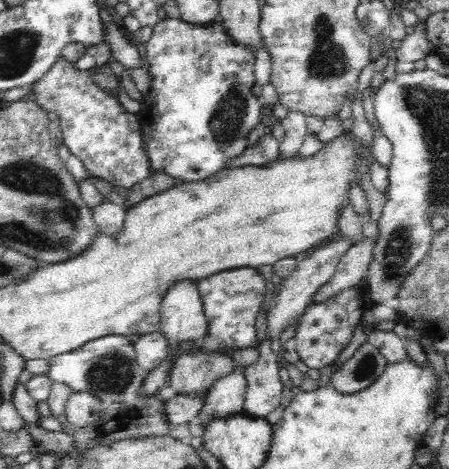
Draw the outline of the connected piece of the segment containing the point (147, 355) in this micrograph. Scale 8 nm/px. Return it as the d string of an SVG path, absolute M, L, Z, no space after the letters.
M161 331L143 334L134 343L137 363L146 373L159 367L168 354L168 342Z

